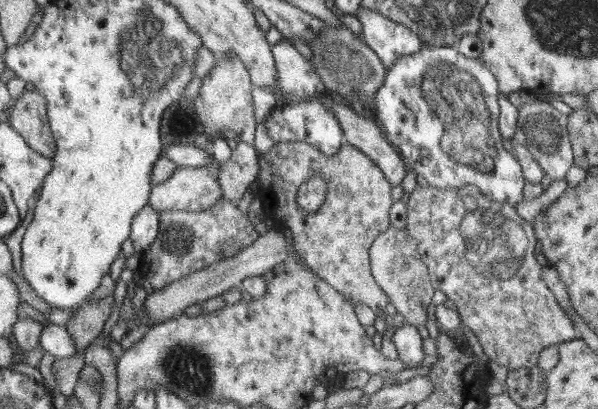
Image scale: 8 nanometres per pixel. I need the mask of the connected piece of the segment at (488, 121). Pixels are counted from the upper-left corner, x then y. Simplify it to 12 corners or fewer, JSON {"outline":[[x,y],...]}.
{"outline":[[451,46],[398,57],[374,118],[409,170],[517,209],[497,78]]}

